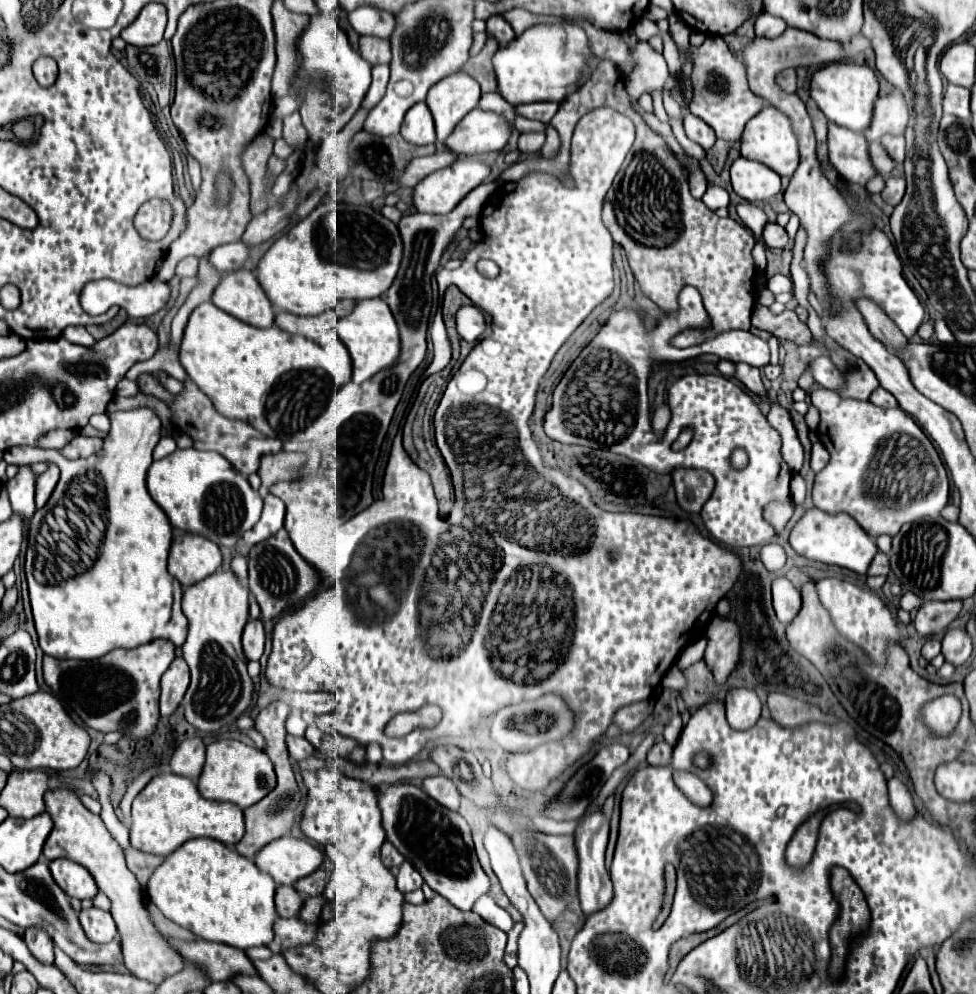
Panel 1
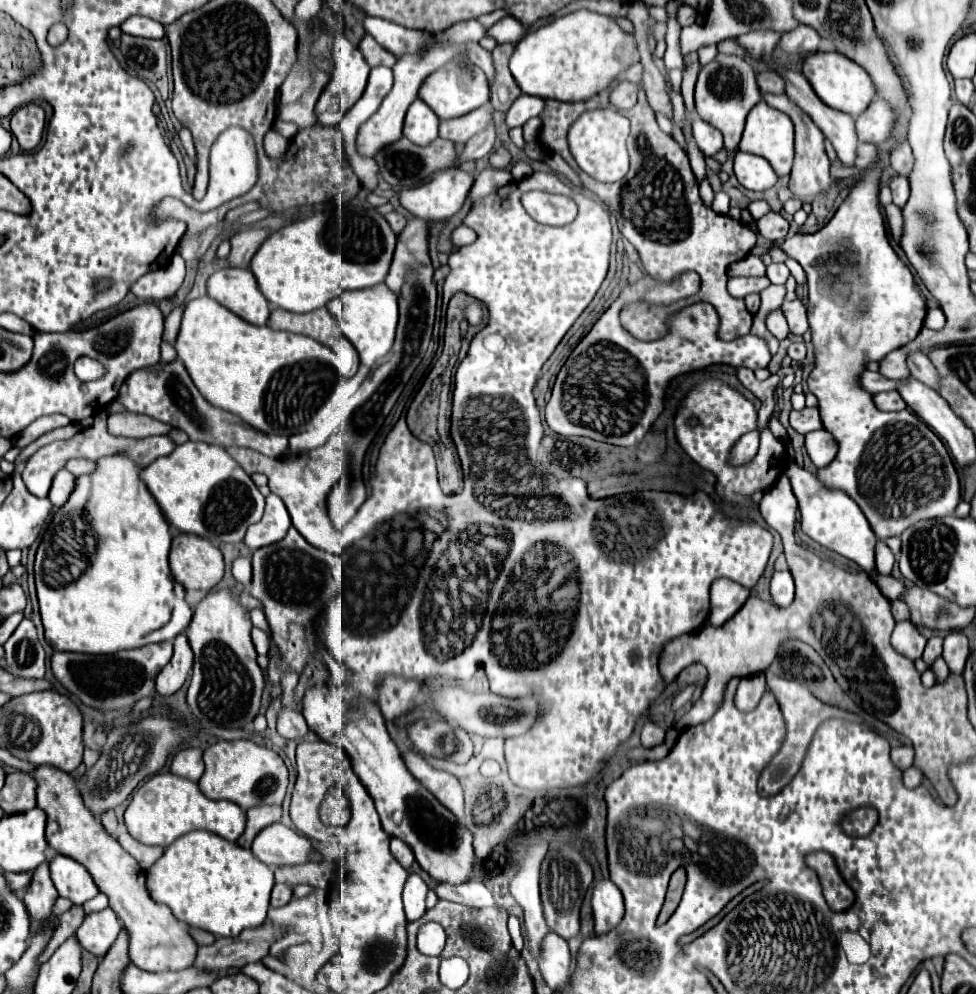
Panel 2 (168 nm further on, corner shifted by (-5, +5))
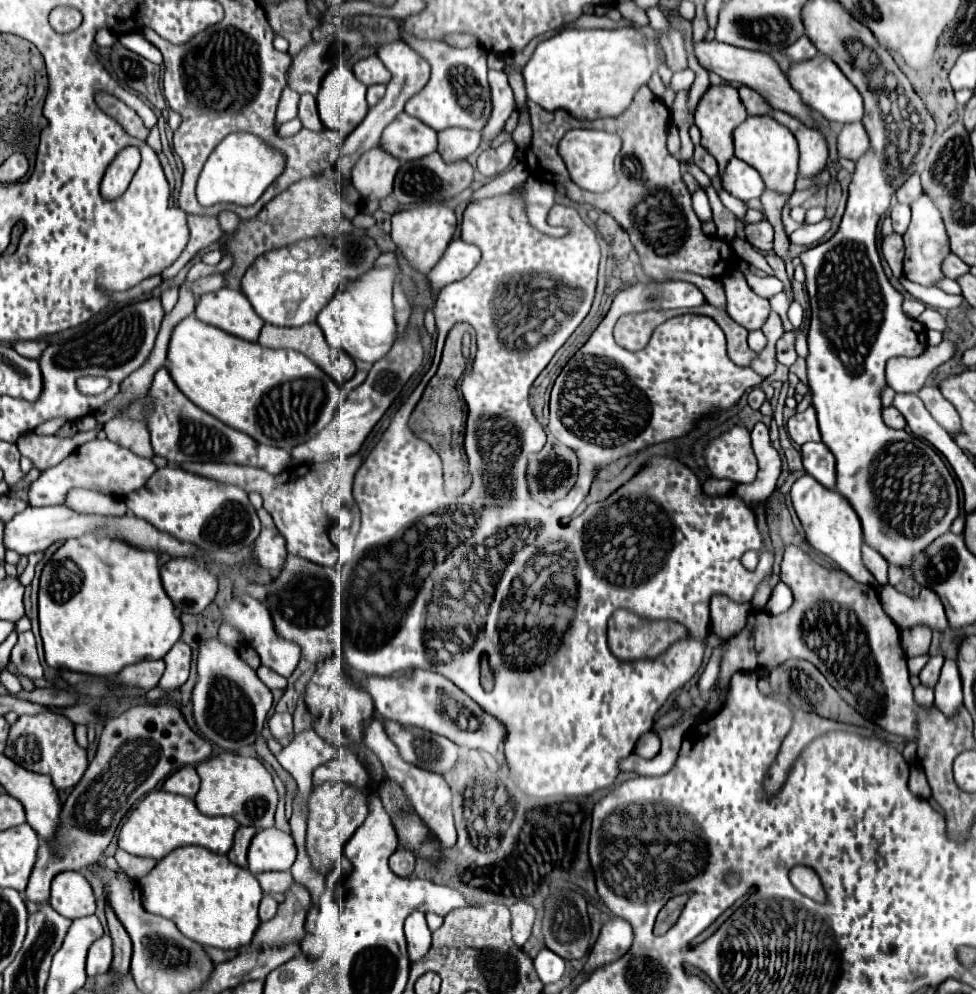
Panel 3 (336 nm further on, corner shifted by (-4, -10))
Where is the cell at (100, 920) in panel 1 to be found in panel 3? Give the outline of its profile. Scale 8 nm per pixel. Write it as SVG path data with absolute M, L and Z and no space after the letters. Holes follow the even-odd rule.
M103 934L89 948L89 954L87 954L87 976L105 974L109 970L109 966L111 966L111 958L113 958L111 936Z

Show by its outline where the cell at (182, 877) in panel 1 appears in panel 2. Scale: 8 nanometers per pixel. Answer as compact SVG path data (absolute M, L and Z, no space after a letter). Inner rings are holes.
M192 831L166 847L164 855L146 871L146 885L156 903L172 909L174 917L220 937L238 937L242 929L266 921L274 871L258 861L250 849L224 841L208 831Z

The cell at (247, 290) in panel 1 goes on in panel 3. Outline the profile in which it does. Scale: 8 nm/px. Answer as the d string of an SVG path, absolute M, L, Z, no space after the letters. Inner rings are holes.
M221 288L219 292L203 294L197 300L195 316L249 342L257 342L259 332L265 324L253 310L247 296L241 290L233 288Z

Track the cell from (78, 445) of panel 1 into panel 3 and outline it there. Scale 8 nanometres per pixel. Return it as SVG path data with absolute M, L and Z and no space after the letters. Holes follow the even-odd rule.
M95 438L95 440L79 446L77 452L69 454L57 466L51 466L45 472L41 472L41 476L29 486L29 504L31 506L63 504L65 494L71 488L101 490L101 492L111 492L117 498L123 498L123 496L127 496L127 492L141 488L155 470L157 470L157 466L153 464L153 460L141 458L141 456L133 454L131 450L117 446L115 442L111 442L107 438L105 440Z

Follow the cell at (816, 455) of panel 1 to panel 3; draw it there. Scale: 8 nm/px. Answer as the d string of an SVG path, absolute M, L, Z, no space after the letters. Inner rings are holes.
M807 442L801 446L803 466L825 488L835 486L835 456L823 442Z

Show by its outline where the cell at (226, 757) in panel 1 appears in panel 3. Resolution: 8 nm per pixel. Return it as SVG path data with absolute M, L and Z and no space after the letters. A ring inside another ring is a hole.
M223 752L215 758L199 762L195 768L201 778L201 790L195 796L195 804L203 814L233 816L241 826L255 826L259 830L271 828L275 824L275 808L279 802L279 794L273 784L273 776L261 764L261 760Z

